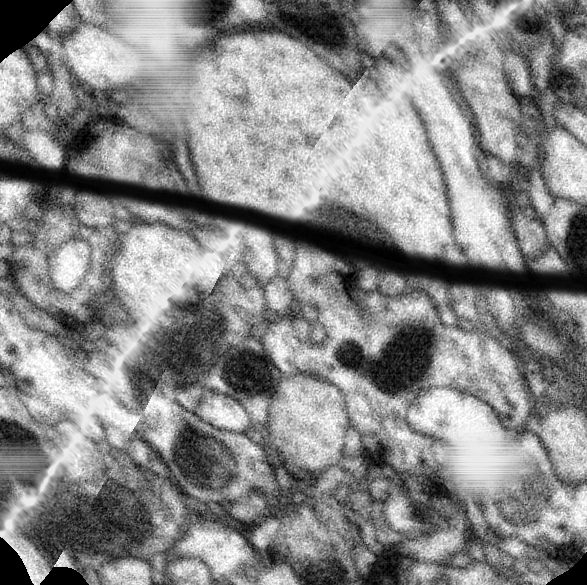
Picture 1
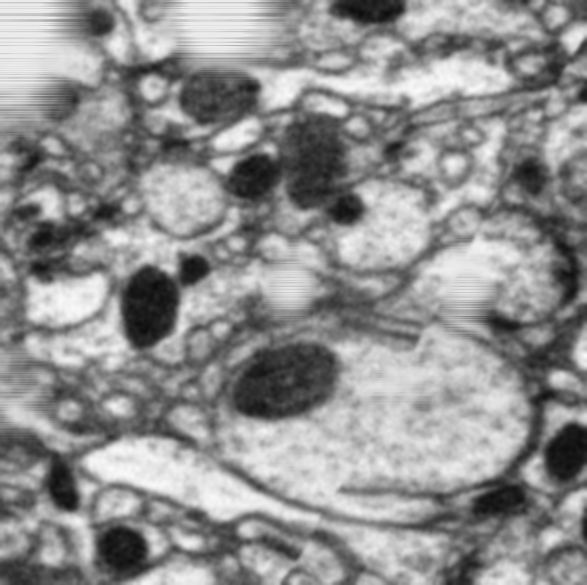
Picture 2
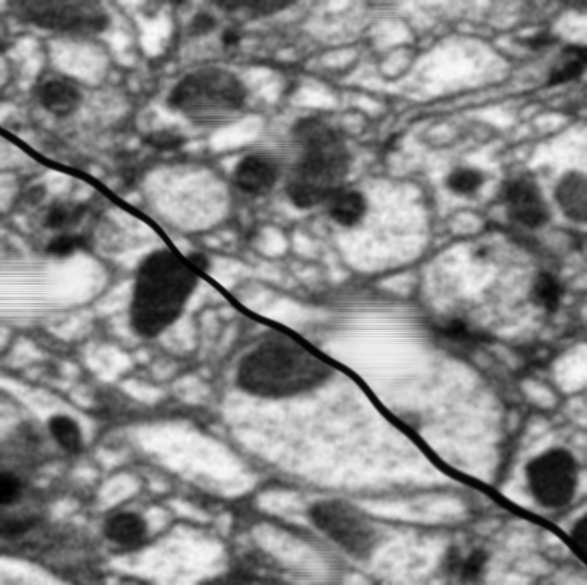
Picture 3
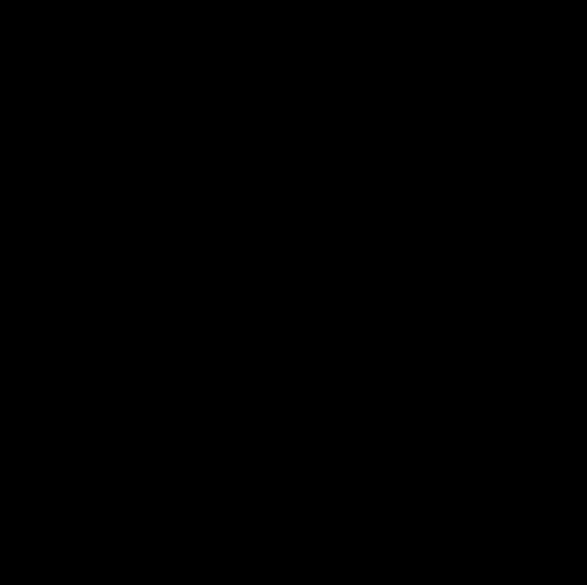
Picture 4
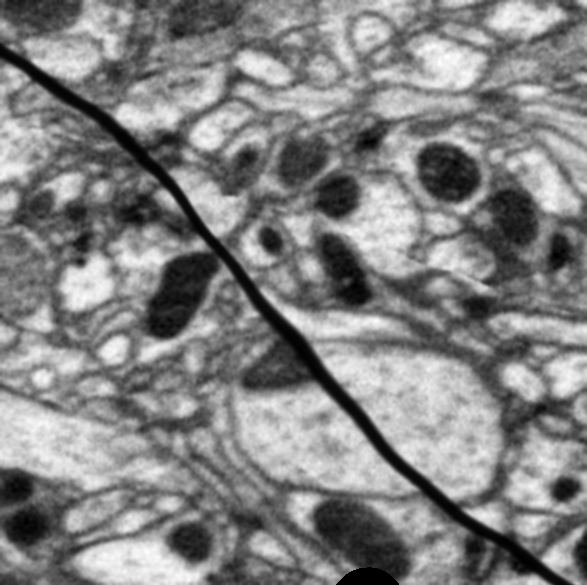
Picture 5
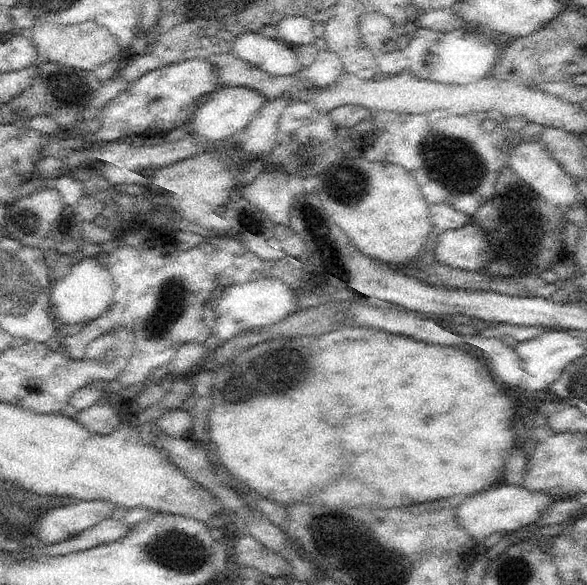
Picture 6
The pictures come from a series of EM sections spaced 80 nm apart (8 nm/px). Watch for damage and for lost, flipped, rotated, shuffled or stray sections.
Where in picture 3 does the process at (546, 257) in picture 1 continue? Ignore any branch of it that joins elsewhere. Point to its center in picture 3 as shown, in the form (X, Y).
(117, 488)

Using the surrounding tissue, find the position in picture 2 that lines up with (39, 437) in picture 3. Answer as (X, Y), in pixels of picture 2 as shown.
(28, 454)

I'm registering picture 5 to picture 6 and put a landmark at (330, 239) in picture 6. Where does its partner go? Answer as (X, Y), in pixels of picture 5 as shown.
(346, 257)

